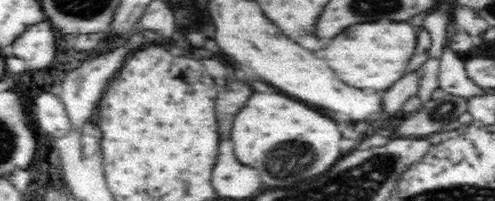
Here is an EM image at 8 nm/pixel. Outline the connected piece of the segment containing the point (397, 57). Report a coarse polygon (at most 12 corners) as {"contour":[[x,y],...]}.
{"contour":[[346,28],[320,54],[348,86],[384,92],[406,74],[416,28]]}

